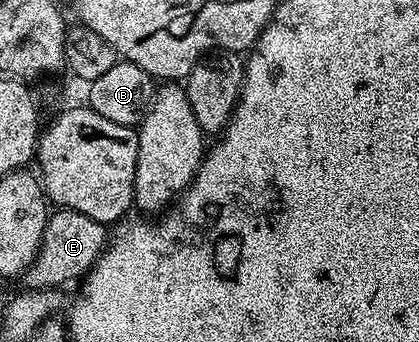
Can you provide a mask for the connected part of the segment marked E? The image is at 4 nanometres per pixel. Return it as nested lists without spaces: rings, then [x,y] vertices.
[[[53,210],[48,217],[48,228],[44,230],[44,242],[40,245],[40,251],[22,276],[23,286],[42,291],[63,288],[63,283],[68,283],[71,279],[79,280],[100,260],[109,239],[105,224],[77,211]]]

